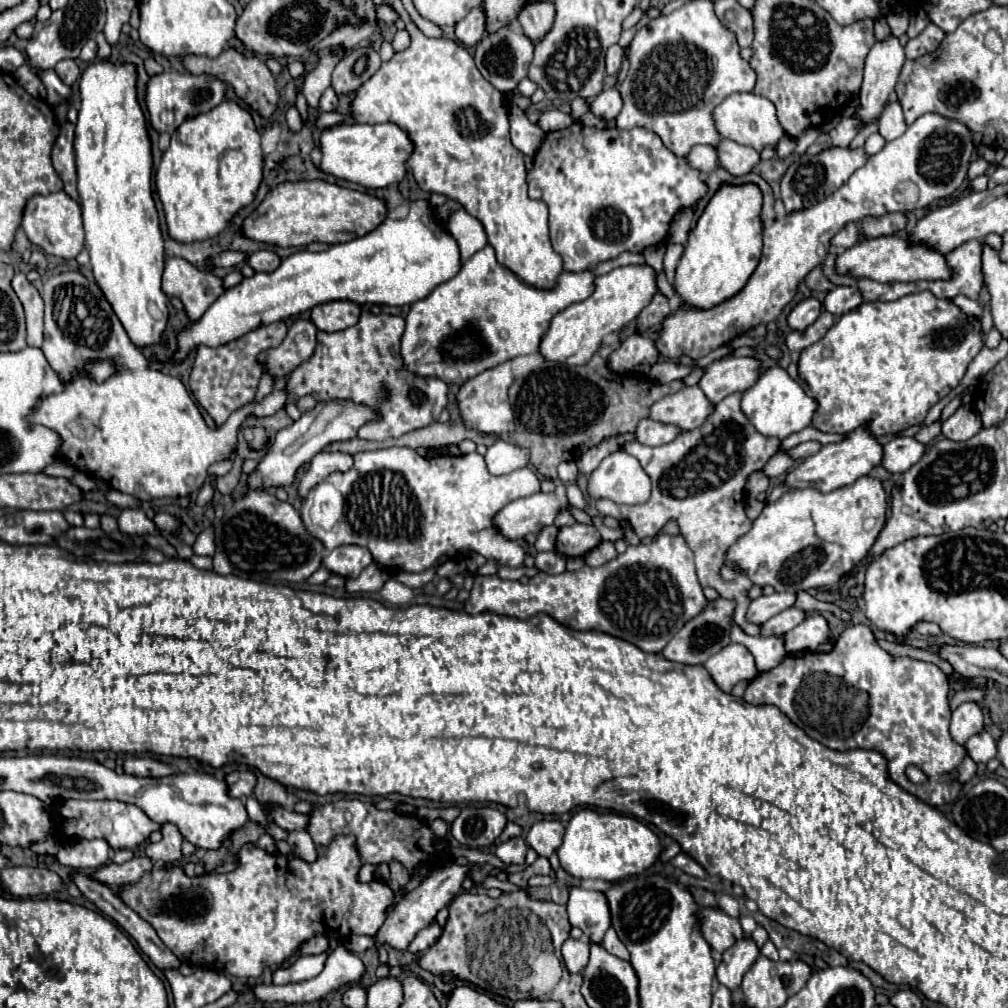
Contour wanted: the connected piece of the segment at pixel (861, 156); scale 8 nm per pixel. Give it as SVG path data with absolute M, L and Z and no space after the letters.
M864 146L860 148L826 148L822 152L818 152L816 156L810 154L802 154L798 156L786 170L786 174L782 176L780 188L782 188L782 202L786 212L796 212L796 210L804 210L808 206L814 206L816 202L822 202L828 194L836 192L860 166L864 166L864 162L868 160L868 154L864 152Z

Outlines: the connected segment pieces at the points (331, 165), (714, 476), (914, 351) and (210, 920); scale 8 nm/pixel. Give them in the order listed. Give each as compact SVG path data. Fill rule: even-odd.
M344 122L336 124L322 132L320 136L320 152L322 160L318 170L324 174L332 174L336 178L360 184L364 188L386 188L390 184L398 184L406 174L406 160L412 154L412 142L408 134L396 124L358 124Z
M740 392L726 396L722 402L716 404L714 412L706 418L702 426L698 426L696 430L680 432L668 444L650 448L640 442L626 442L622 450L638 458L638 462L650 476L652 496L648 502L638 506L600 500L596 504L596 510L600 512L600 516L612 516L620 522L630 522L638 538L656 536L670 518L678 520L682 538L694 552L700 586L712 586L722 598L736 602L736 624L746 634L758 636L760 626L746 622L746 608L750 604L746 590L752 586L752 582L744 574L738 574L736 582L724 582L718 572L724 566L728 546L734 544L736 538L746 534L752 526L744 512L746 478L752 472L764 468L764 464L780 450L780 440L768 438L754 430L754 426L740 410L740 396Z
M922 290L916 294L908 294L904 298L898 298L894 302L862 302L858 308L842 314L838 318L838 322L826 332L824 338L820 338L816 344L808 346L802 350L800 360L798 360L798 376L802 380L802 384L806 386L806 392L818 402L816 414L812 416L812 426L820 432L838 432L838 434L848 434L856 428L866 428L872 436L886 436L886 434L896 434L902 432L910 426L922 424L928 410L940 402L950 390L954 390L958 386L958 382L962 380L962 376L966 374L968 364L974 360L974 356L982 350L984 346L984 336L982 336L982 328L980 328L980 320L978 318L970 318L966 316L952 300L940 300L936 298L930 290Z
M336 836L326 846L316 846L318 858L316 862L304 862L300 856L286 858L284 854L270 854L256 844L244 844L238 850L236 868L228 874L202 874L202 876L186 876L182 866L160 868L154 866L140 882L122 886L118 896L120 900L140 914L160 936L160 940L182 960L192 966L208 966L220 972L238 976L238 978L258 978L264 968L280 968L282 962L294 956L302 942L314 936L326 938L348 938L350 934L376 934L382 926L384 918L388 916L388 908L394 904L394 892L382 880L360 882L358 872L362 868L360 854L356 850L356 838L352 836ZM180 894L188 898L196 898L198 894L204 898L204 912L202 914L188 914L182 918L180 910L176 908L170 912L170 900L178 898Z

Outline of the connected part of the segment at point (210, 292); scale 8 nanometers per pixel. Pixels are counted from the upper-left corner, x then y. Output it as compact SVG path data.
M168 258L162 274L162 292L178 294L190 320L198 320L206 308L222 294L222 280L210 272L202 272L184 258Z

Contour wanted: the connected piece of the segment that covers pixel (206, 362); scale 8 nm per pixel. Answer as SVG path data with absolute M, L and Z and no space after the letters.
M274 322L262 328L256 328L248 332L244 338L230 342L220 348L198 348L196 352L196 362L190 374L190 390L194 398L200 402L200 406L212 416L216 426L222 426L226 418L250 402L256 394L260 376L262 376L262 366L256 362L256 356L262 350L278 346L286 336L286 324L284 322Z

